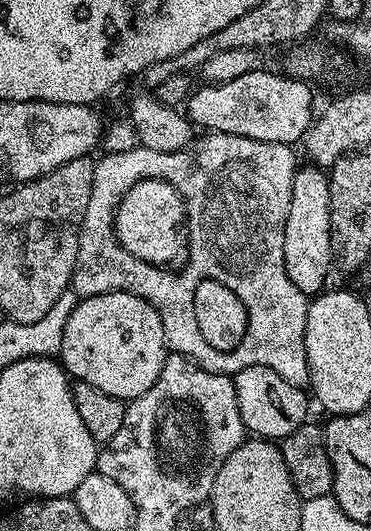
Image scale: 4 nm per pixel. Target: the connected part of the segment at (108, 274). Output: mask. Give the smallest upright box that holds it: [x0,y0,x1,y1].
[70,131,310,389]

